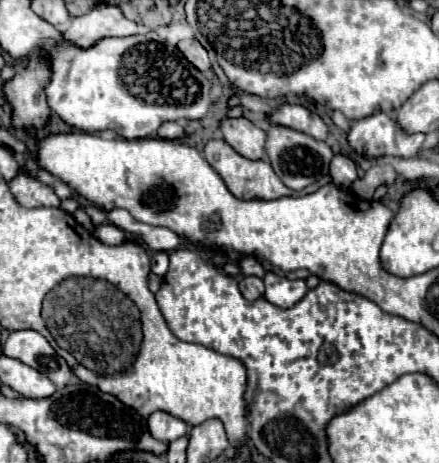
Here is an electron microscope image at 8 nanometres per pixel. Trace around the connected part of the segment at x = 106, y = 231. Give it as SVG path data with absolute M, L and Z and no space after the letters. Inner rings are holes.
M101 224L101 226L97 226L95 230L93 230L93 236L95 238L99 238L103 244L121 244L123 240L127 240L129 236L121 230L121 228L117 228L115 224Z

